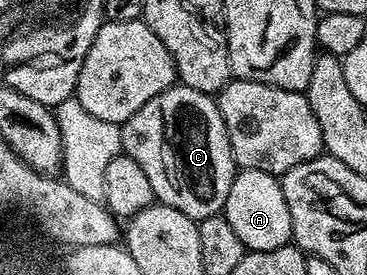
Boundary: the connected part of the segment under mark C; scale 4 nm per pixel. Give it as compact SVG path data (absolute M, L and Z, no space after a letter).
M182 84L170 86L165 92L153 96L138 110L128 122L122 123L122 153L141 166L141 172L149 176L156 199L169 208L177 208L185 216L202 220L216 217L222 211L229 196L229 188L237 173L235 158L231 155L231 145L218 101L210 94L202 94Z

